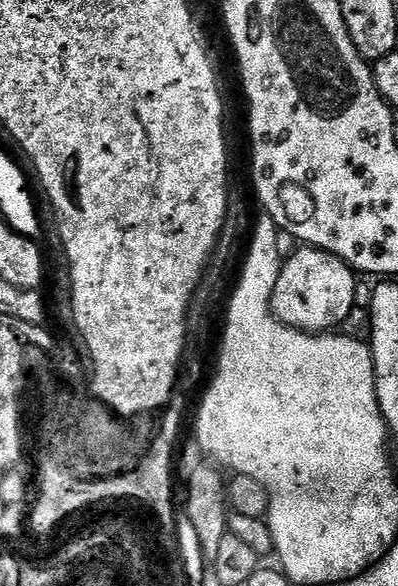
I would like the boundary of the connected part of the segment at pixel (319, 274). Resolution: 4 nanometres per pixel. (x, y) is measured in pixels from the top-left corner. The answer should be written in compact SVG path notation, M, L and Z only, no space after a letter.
M300 246L286 256L271 298L271 313L278 322L298 331L331 333L356 310L356 272L345 261L316 247Z

